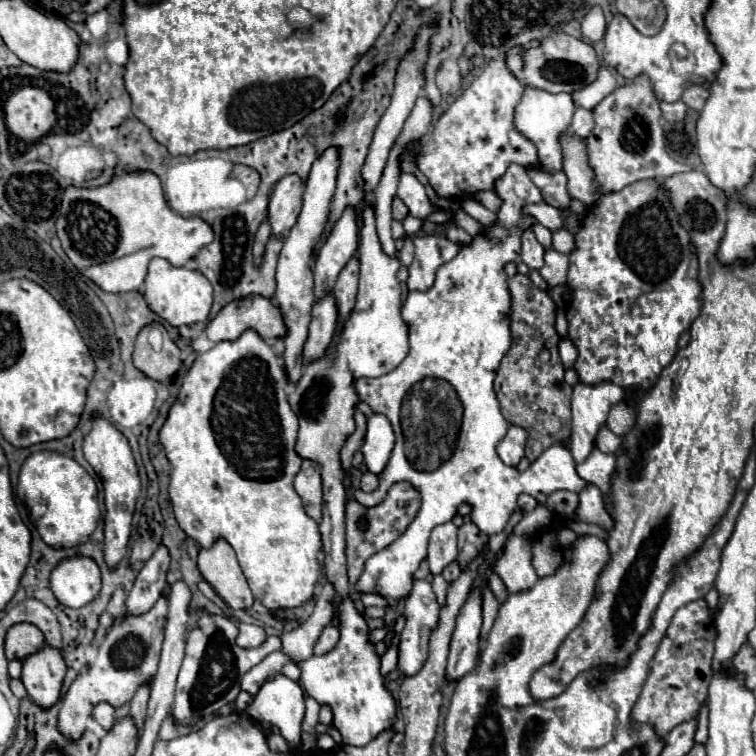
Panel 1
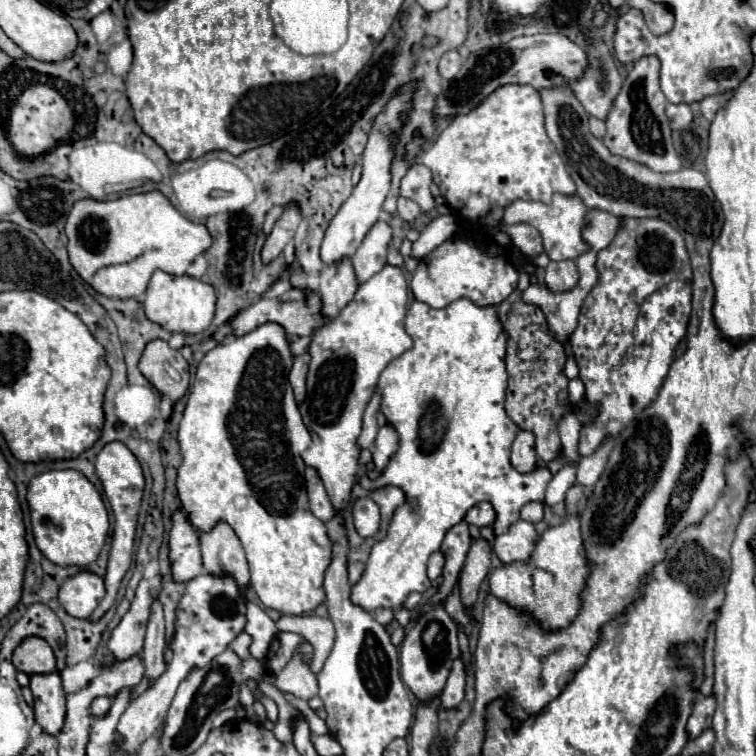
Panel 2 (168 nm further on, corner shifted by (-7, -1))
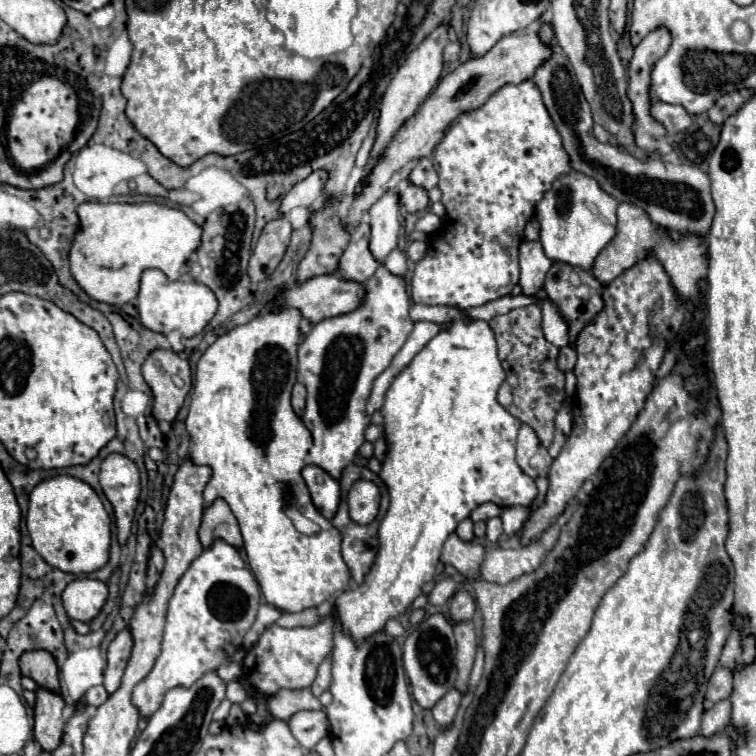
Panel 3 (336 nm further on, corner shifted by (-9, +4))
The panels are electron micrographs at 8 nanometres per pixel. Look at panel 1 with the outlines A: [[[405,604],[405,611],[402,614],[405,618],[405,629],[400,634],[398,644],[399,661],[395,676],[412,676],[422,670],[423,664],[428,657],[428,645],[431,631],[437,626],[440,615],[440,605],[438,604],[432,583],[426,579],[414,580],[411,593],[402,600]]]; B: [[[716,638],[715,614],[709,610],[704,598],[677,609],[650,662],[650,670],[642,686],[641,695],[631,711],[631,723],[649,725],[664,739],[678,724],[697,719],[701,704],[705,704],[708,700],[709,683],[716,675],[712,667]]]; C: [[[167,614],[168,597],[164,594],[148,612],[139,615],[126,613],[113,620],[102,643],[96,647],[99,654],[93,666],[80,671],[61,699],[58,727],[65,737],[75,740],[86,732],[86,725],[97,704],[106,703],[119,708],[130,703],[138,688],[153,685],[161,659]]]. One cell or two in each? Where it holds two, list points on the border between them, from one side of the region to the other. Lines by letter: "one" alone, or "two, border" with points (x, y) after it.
A: one
B: one
C: one

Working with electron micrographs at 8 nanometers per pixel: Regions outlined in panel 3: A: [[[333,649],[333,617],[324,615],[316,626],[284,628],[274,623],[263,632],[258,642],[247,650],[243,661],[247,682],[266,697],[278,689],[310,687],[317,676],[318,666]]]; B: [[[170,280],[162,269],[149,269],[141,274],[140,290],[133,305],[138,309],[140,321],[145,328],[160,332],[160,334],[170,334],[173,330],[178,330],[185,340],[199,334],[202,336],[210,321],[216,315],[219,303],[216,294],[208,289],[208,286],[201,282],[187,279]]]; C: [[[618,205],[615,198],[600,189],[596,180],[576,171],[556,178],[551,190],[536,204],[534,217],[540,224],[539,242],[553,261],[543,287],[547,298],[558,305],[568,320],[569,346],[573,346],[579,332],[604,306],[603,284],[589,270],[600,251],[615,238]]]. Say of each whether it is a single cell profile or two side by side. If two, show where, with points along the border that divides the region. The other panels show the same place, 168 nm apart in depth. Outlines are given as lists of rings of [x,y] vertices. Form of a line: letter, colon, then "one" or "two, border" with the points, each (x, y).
A: one
B: one
C: two, border (553, 261), (564, 261), (588, 271)

